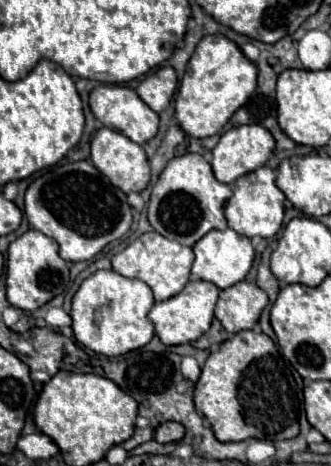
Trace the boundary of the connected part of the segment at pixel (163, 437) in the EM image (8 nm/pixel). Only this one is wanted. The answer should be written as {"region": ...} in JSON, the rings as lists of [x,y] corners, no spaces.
{"region":[[[162,422],[154,432],[154,440],[162,444],[180,442],[182,436],[184,436],[184,426],[180,422]]]}

